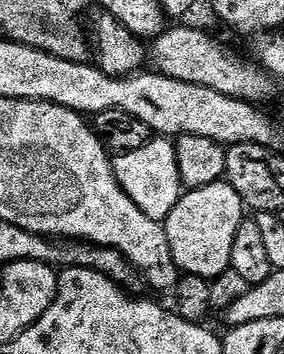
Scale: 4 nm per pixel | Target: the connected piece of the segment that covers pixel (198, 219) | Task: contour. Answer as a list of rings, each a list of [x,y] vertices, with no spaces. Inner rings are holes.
[[[223,181],[187,190],[164,220],[168,245],[179,272],[213,281],[231,270],[232,241],[236,241],[236,229],[240,229],[243,218],[242,198],[230,183]]]

